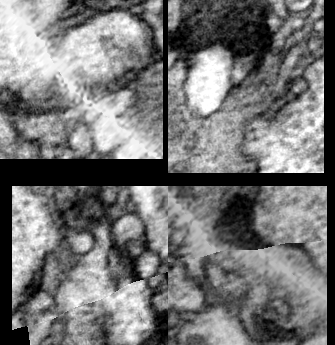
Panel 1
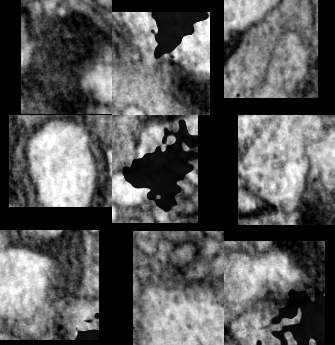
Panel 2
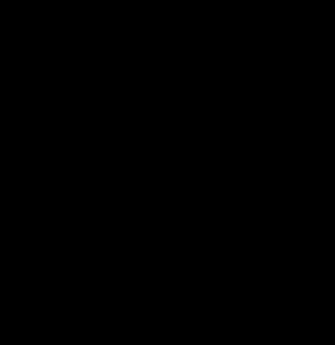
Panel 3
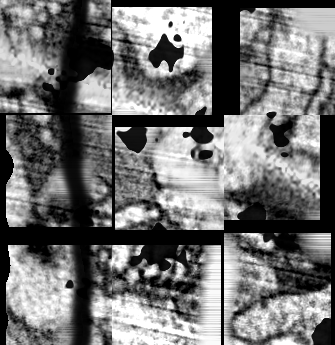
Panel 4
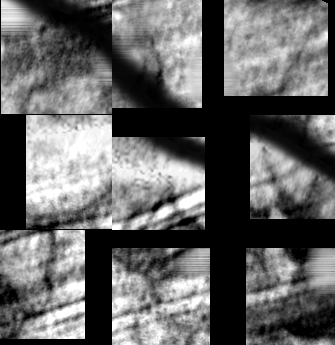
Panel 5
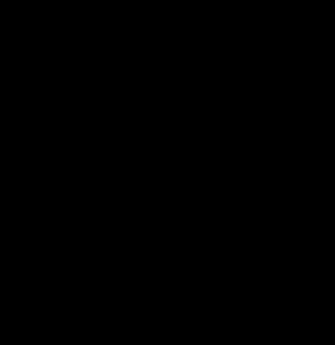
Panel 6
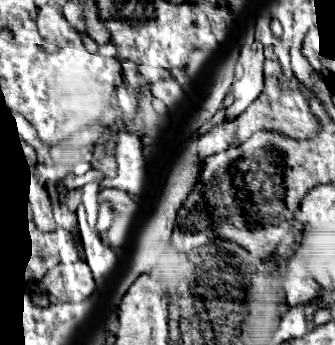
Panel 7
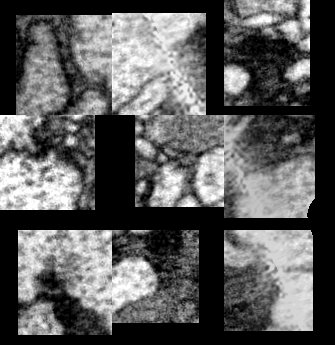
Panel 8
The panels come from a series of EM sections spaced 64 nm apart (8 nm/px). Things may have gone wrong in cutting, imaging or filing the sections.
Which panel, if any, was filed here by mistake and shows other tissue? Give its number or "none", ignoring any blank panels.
7

